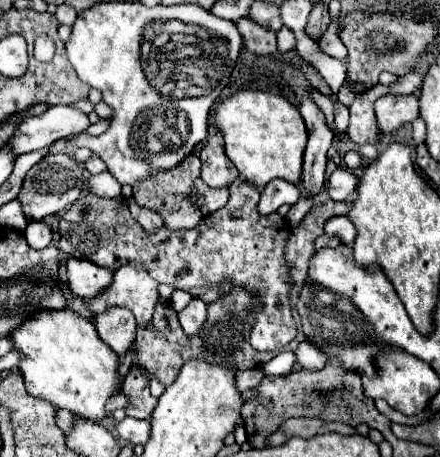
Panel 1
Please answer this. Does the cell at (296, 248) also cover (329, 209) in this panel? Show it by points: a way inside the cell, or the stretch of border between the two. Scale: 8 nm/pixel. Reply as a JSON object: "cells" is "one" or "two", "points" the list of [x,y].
{"cells":"one","points":[[304,225]]}

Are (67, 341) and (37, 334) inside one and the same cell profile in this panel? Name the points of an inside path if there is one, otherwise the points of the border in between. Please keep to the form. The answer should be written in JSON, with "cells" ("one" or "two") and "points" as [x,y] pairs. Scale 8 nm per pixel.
{"cells":"one","points":[[52,333]]}

